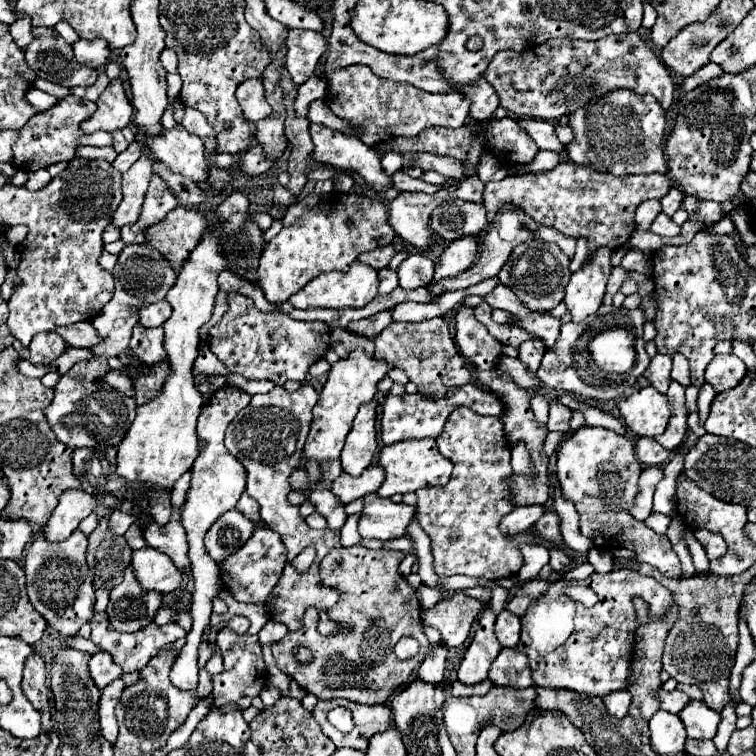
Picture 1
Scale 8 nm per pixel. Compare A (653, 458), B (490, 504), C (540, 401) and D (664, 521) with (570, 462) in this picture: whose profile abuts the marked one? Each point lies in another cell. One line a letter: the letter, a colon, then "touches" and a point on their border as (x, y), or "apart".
A: touches (636, 456)
B: apart
C: apart
D: touches (653, 529)

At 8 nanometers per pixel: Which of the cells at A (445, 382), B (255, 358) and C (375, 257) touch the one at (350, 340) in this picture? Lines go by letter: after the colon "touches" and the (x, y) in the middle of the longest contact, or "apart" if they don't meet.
A: touches (374, 348)
B: touches (331, 339)
C: apart

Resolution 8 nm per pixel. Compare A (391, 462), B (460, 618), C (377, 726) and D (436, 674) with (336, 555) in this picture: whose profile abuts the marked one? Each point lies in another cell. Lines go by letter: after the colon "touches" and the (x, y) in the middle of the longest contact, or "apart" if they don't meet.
A: apart
B: touches (421, 619)
C: touches (352, 701)
D: touches (423, 660)

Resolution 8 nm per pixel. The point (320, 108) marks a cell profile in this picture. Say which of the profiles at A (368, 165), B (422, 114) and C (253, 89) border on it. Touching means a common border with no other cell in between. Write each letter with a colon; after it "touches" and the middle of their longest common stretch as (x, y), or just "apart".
A: touches (335, 130)
B: touches (343, 118)
C: apart

